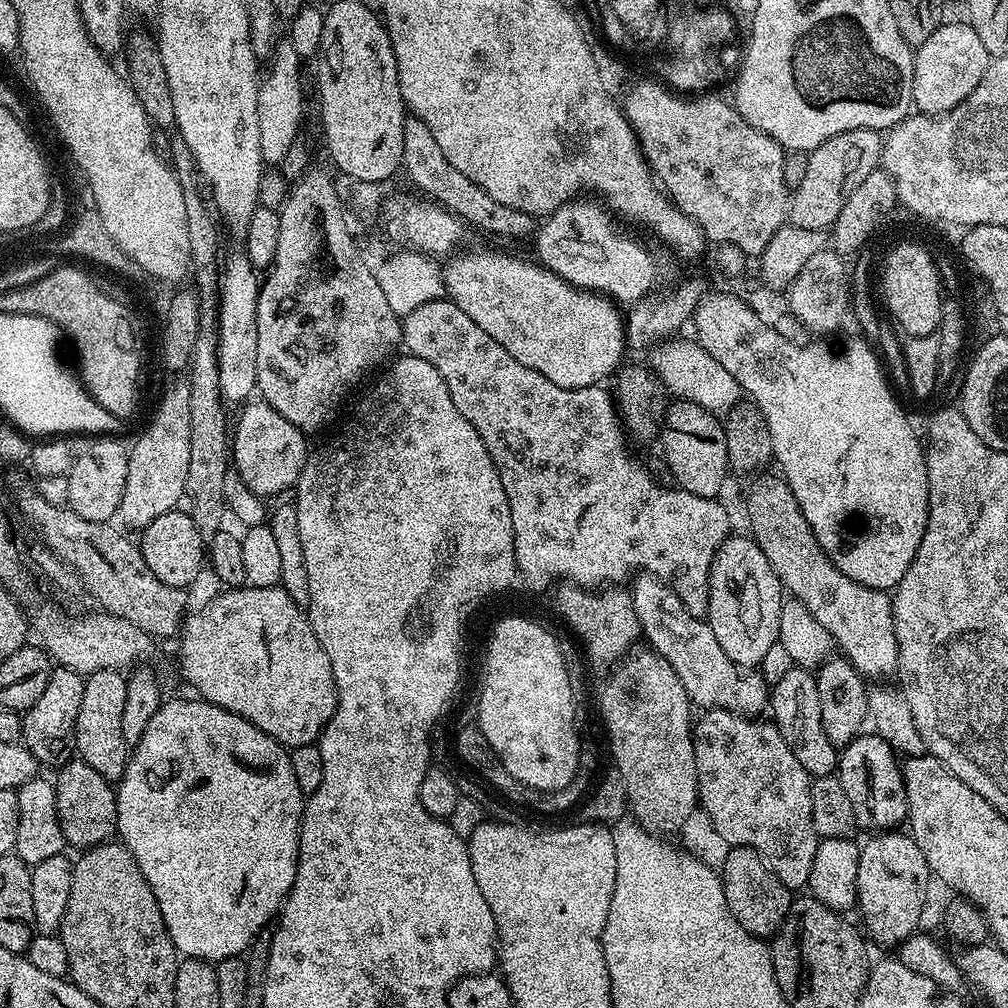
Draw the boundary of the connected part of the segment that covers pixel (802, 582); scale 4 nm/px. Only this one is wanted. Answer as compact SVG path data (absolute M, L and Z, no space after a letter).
M768 474L757 475L756 485L746 492L750 535L762 554L766 554L766 562L770 562L774 574L778 574L785 593L802 602L802 606L818 618L818 623L832 635L835 647L861 676L872 682L883 681L880 680L883 676L895 677L898 642L894 634L891 595L846 578L846 574L830 562L822 546L818 546L818 538L814 538L814 530L810 522L806 522L806 514L802 514L802 506L798 506L798 498L794 498L788 483L779 475L764 475Z

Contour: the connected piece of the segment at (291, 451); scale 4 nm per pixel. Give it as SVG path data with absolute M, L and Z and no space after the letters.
M245 403L239 409L240 417L236 422L234 420L234 427L230 432L230 460L241 475L242 482L254 496L268 498L286 491L287 488L288 491L295 489L296 480L308 461L310 447L304 441L307 440L305 433L294 426L294 422L286 422L286 418L278 414L278 410L266 403L252 403Z

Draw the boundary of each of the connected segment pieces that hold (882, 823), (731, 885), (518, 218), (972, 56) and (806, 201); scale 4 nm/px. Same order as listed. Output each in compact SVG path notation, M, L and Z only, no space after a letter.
M861 734L847 744L838 756L838 775L850 798L850 806L854 806L854 818L861 829L892 830L907 821L908 803L902 764L897 753L881 736Z
M729 847L722 869L722 879L726 902L734 918L738 918L742 930L761 938L775 936L781 922L786 918L794 896L790 889L772 873L764 857L759 856L753 848Z
M409 115L404 122L404 159L403 171L417 184L419 191L429 200L449 208L467 225L478 228L482 232L489 232L492 236L505 236L508 240L520 240L523 236L531 237L534 232L533 217L522 210L514 210L514 206L502 206L502 202L494 202L482 186L470 182L458 166L450 166L446 154L442 154L442 146L430 134L430 126L422 122L417 116Z
M941 22L915 49L914 86L912 87L912 103L917 113L925 116L941 116L944 112L954 110L970 94L974 94L974 86L982 82L986 74L990 57L986 46L978 39L978 34L967 22L948 24Z
M875 128L846 130L822 142L822 146L808 153L806 175L796 188L791 189L787 223L802 230L824 232L831 229L842 206L846 206L846 198L850 198L851 192L866 179L866 174L877 171L881 160L882 136Z

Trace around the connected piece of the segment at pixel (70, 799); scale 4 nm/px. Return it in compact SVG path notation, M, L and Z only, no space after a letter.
M73 758L61 764L54 776L58 822L69 845L76 850L87 850L95 844L111 841L116 830L116 793L113 781L102 778L94 766Z

